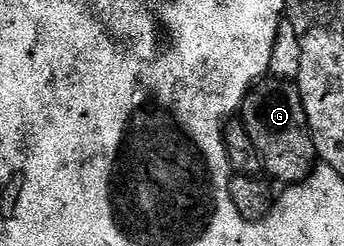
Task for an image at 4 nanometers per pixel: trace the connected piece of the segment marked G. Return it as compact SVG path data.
M265 77L249 90L238 114L244 117L243 133L254 140L269 175L272 173L280 182L304 182L313 177L318 159L306 108L295 81Z

